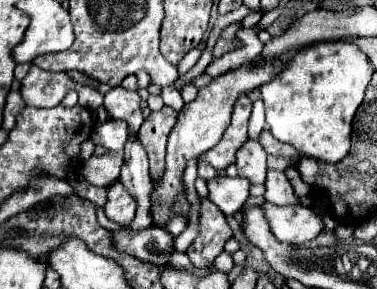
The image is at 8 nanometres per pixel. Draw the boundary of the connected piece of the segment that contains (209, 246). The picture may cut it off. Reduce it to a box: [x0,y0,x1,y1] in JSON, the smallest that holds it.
[187,201,233,269]

